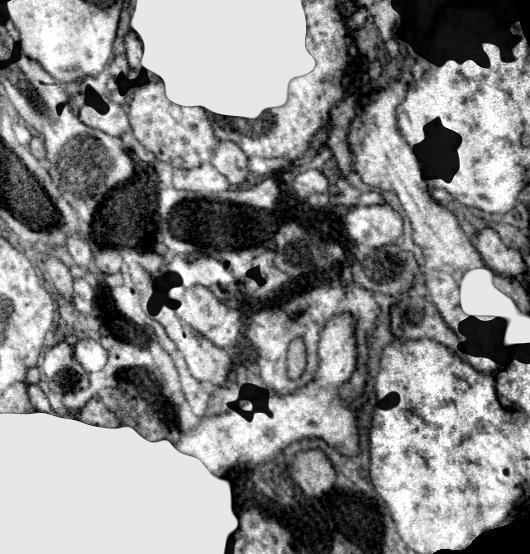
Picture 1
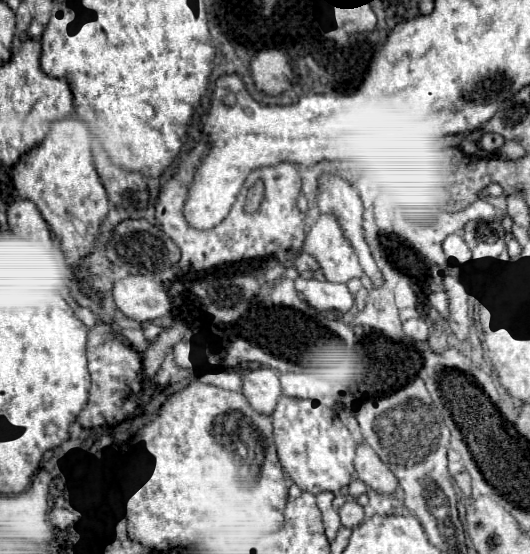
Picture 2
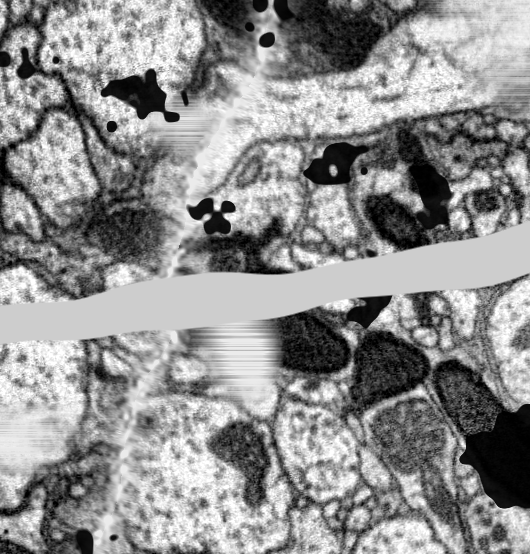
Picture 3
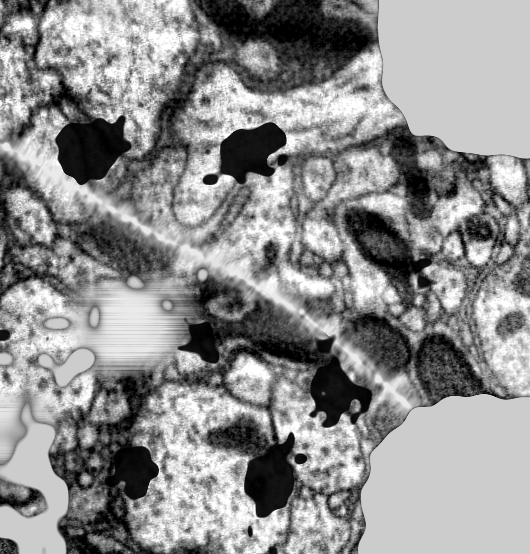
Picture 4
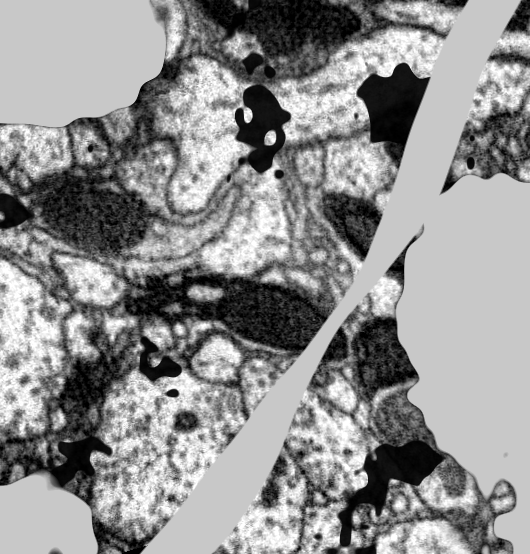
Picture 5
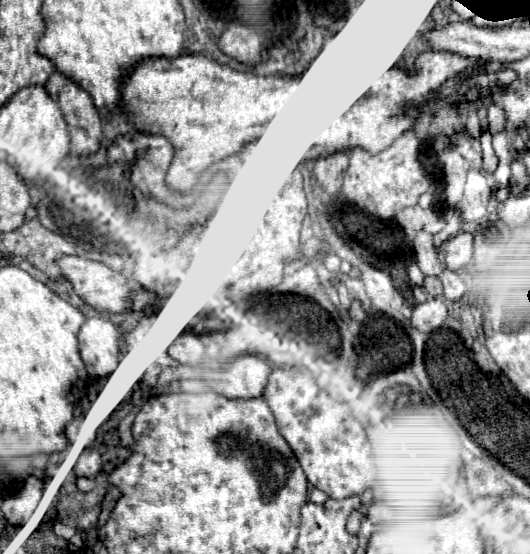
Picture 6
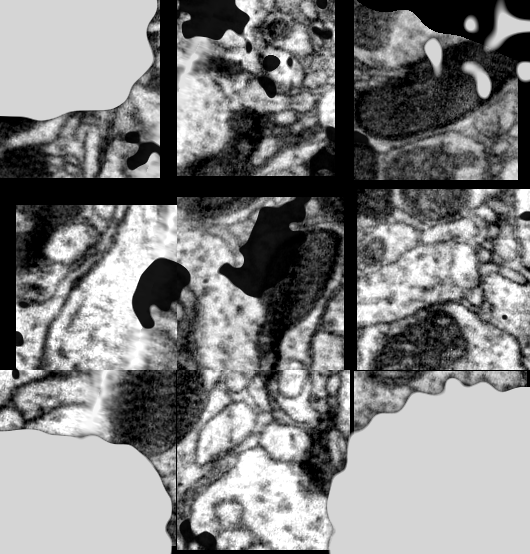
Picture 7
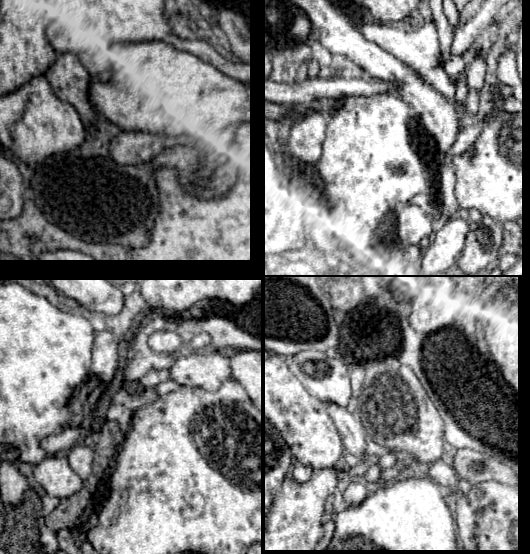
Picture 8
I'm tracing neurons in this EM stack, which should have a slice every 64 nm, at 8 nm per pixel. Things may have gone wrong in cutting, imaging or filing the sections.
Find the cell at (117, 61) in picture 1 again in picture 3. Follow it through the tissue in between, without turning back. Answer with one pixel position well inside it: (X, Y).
(358, 519)

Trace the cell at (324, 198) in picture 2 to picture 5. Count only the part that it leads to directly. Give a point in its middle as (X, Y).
(308, 160)

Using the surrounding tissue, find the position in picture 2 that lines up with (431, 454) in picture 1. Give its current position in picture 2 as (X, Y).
(153, 62)

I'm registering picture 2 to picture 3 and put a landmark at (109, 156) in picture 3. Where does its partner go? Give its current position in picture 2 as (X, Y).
(114, 165)

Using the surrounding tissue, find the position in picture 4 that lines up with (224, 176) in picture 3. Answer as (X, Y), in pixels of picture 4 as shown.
(218, 205)

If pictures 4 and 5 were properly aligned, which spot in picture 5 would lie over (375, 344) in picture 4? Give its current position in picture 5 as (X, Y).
(391, 352)

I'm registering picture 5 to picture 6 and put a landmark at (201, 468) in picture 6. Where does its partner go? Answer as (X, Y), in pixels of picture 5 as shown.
(160, 441)

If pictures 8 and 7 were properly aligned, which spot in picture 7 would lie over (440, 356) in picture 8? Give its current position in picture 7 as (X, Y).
(383, 115)

